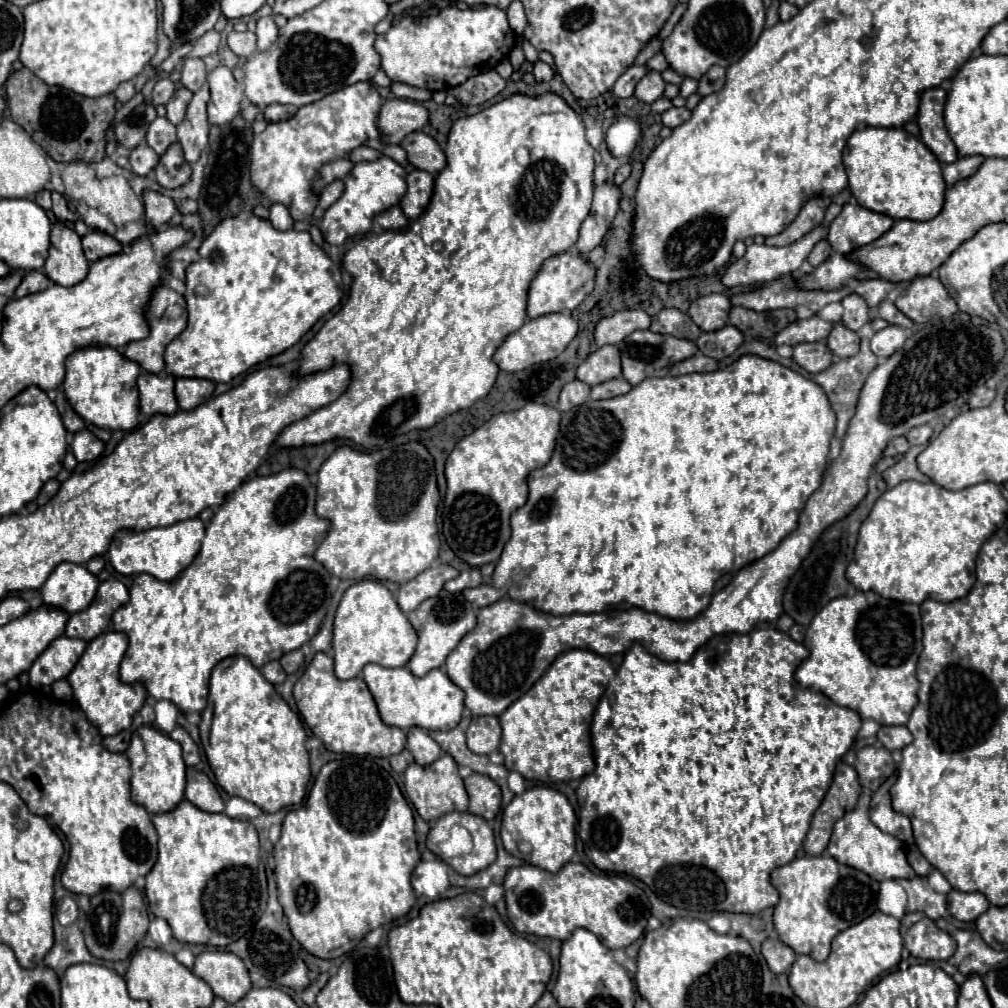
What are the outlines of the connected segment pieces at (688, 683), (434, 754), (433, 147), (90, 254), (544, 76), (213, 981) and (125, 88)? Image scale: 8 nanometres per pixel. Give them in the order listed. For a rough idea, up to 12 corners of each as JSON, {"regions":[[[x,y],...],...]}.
{"regions":[[[778,628],[634,644],[576,790],[596,868],[756,914],[862,718]],[[414,726],[406,750],[422,766],[440,756],[438,742],[426,730]],[[424,132],[400,146],[418,170],[438,174],[446,166],[438,142]],[[92,228],[82,236],[90,262],[118,254],[122,244],[114,236]],[[538,60],[534,76],[538,82],[548,82],[554,76],[550,64]],[[204,950],[192,972],[230,1004],[252,988],[234,952]],[[122,82],[114,96],[128,102],[134,96],[134,84]]]}

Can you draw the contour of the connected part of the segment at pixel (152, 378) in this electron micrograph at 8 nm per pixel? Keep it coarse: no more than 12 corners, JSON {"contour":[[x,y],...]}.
{"contour":[[172,374],[138,376],[140,412],[178,412]]}

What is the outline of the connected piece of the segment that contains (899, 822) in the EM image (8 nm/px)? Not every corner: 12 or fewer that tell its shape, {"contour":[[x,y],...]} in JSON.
{"contour":[[890,776],[872,796],[870,820],[904,844],[914,844],[910,818],[890,804]]}

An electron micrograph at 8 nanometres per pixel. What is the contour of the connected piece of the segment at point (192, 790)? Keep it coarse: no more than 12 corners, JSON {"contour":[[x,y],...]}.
{"contour":[[186,768],[186,800],[224,812],[224,800],[204,772]]}

